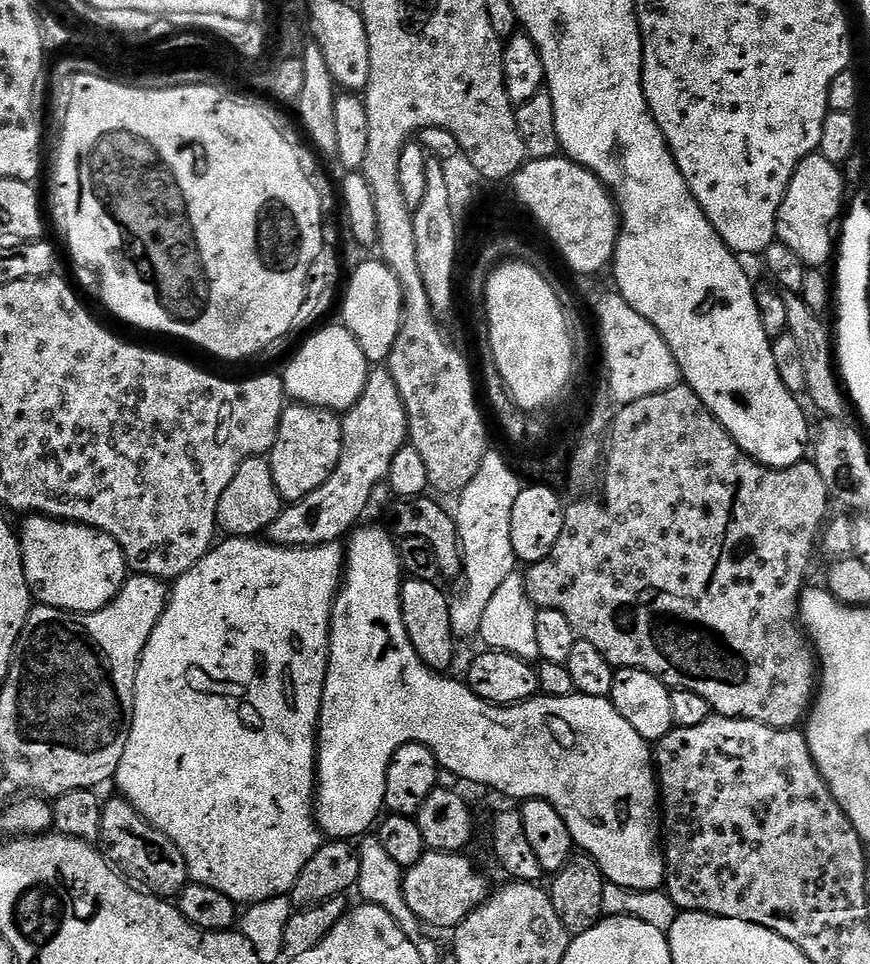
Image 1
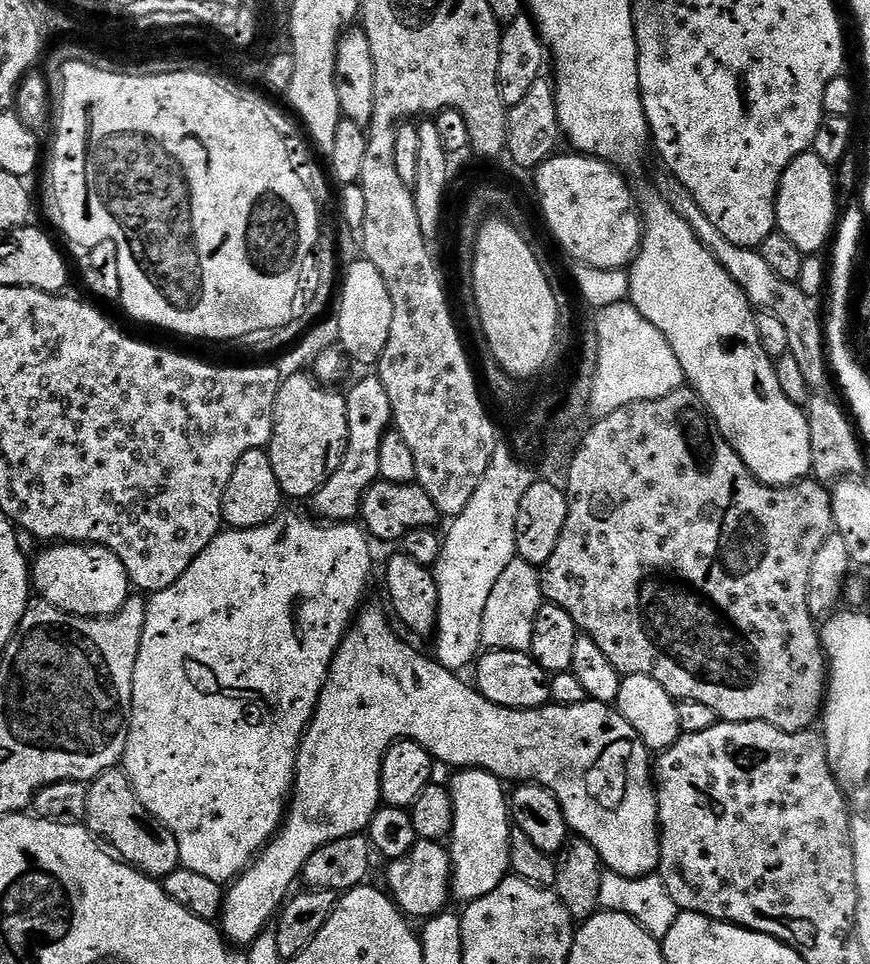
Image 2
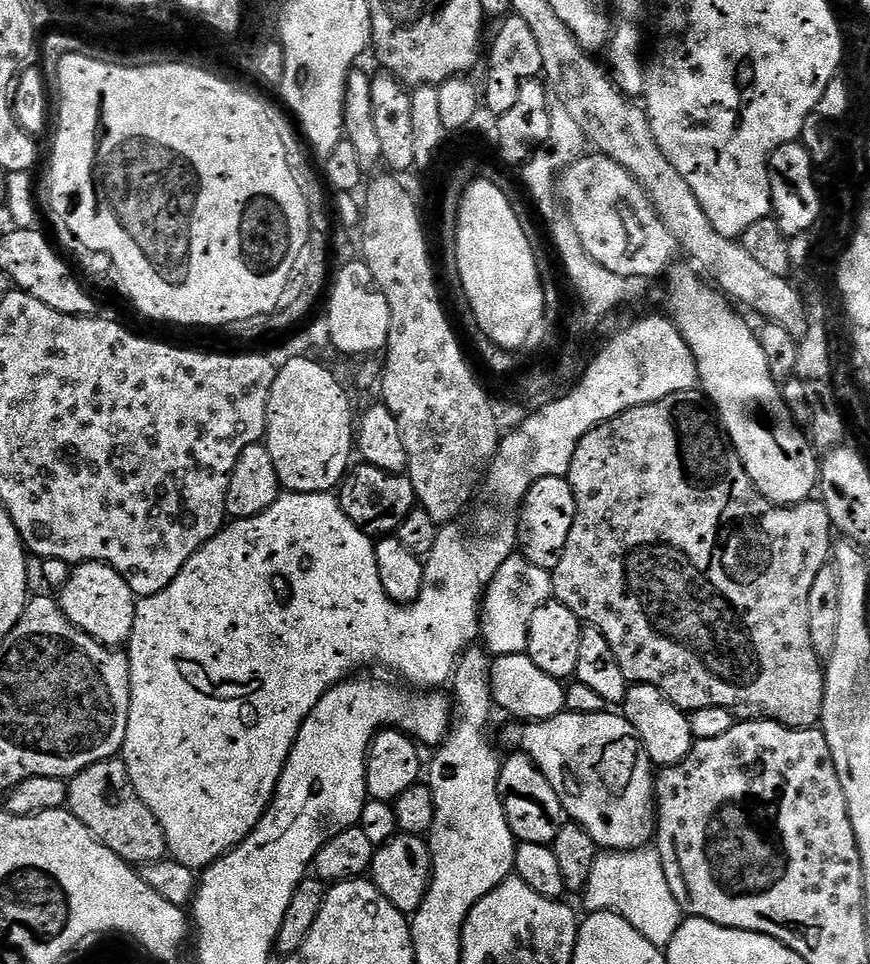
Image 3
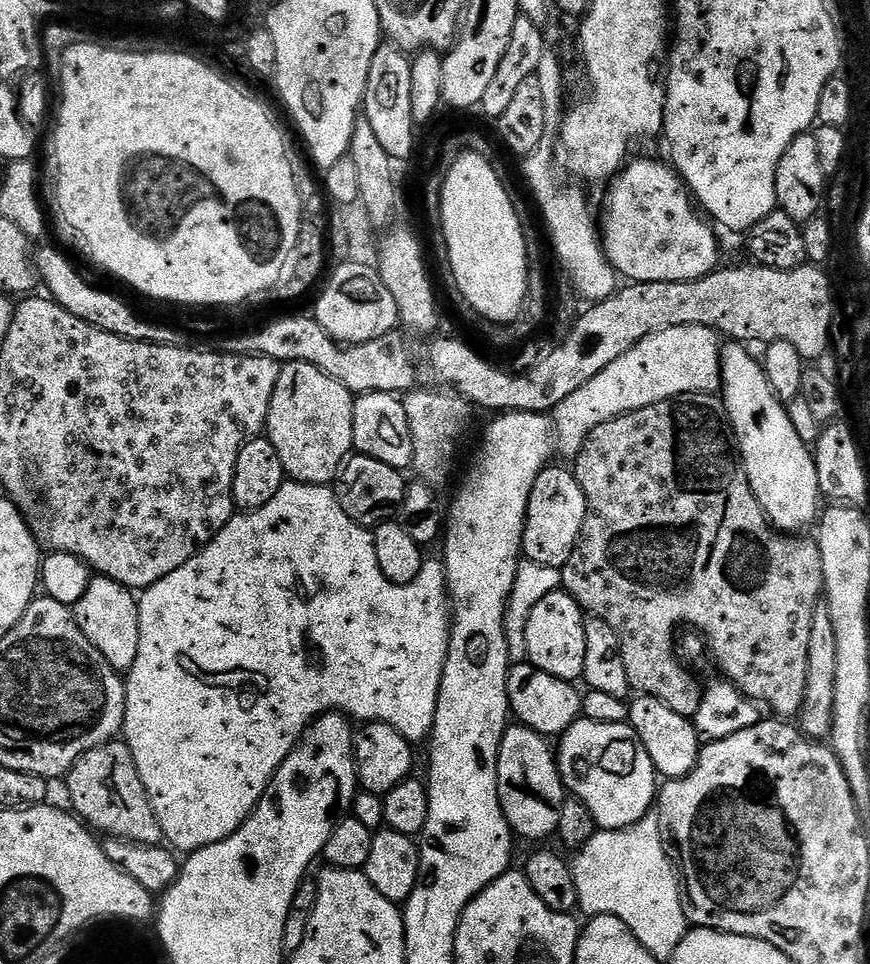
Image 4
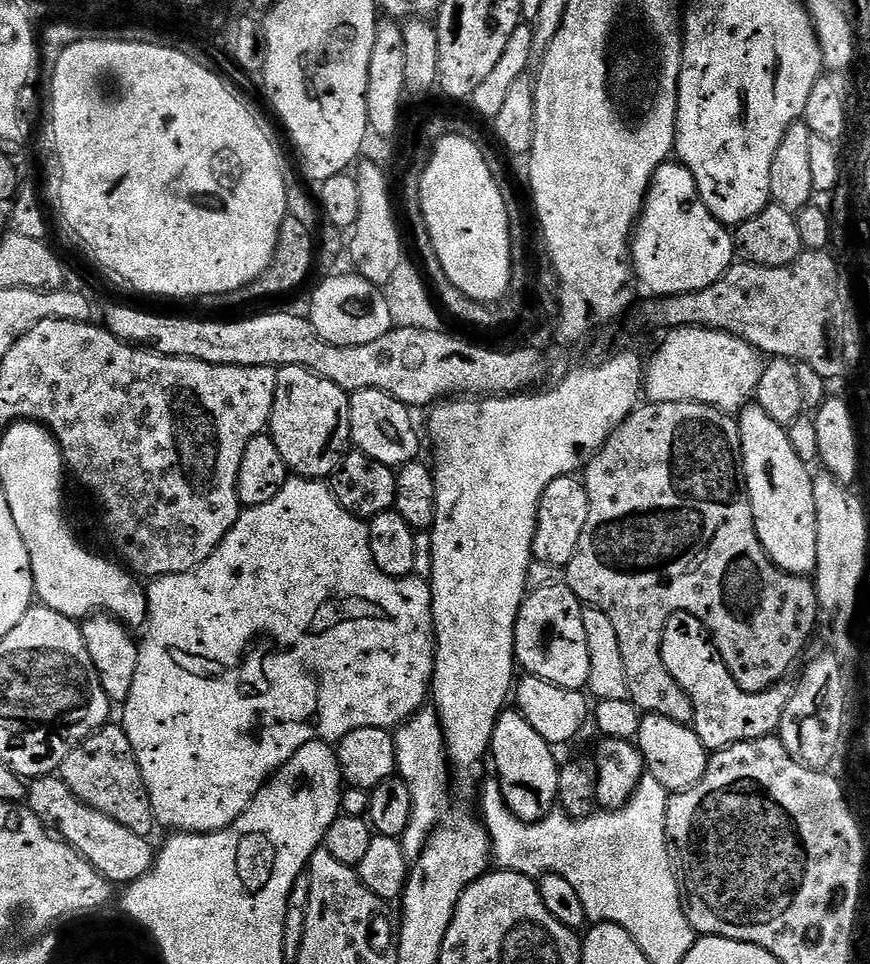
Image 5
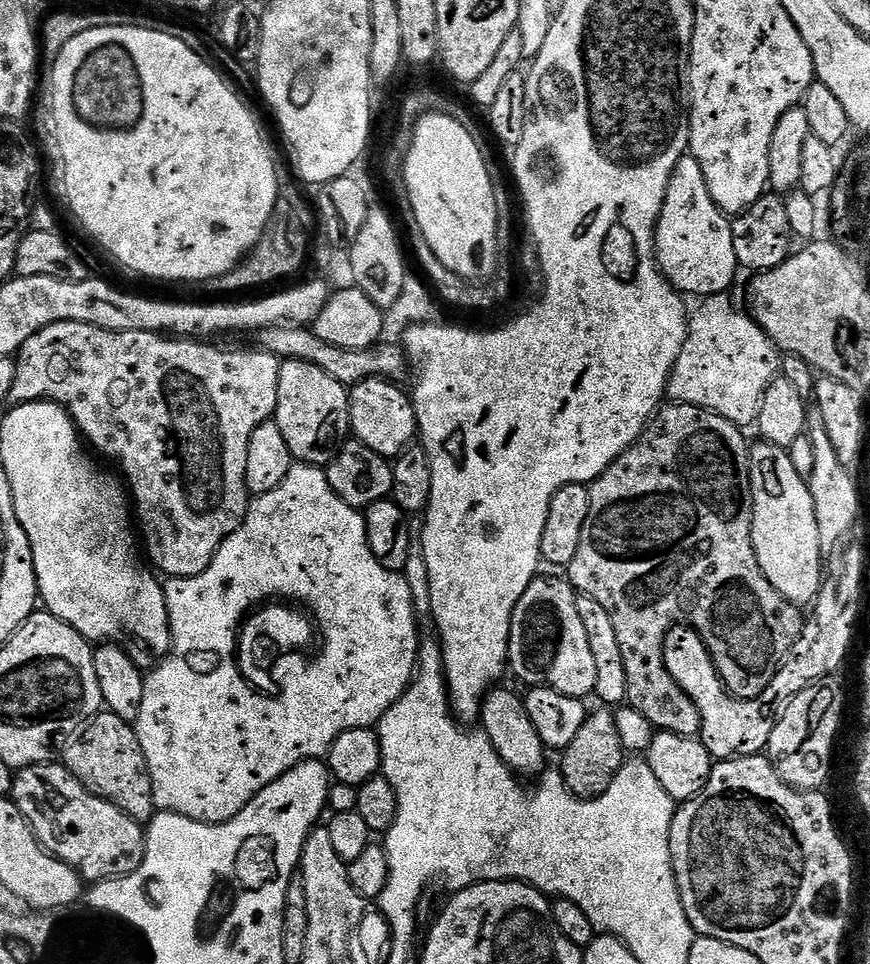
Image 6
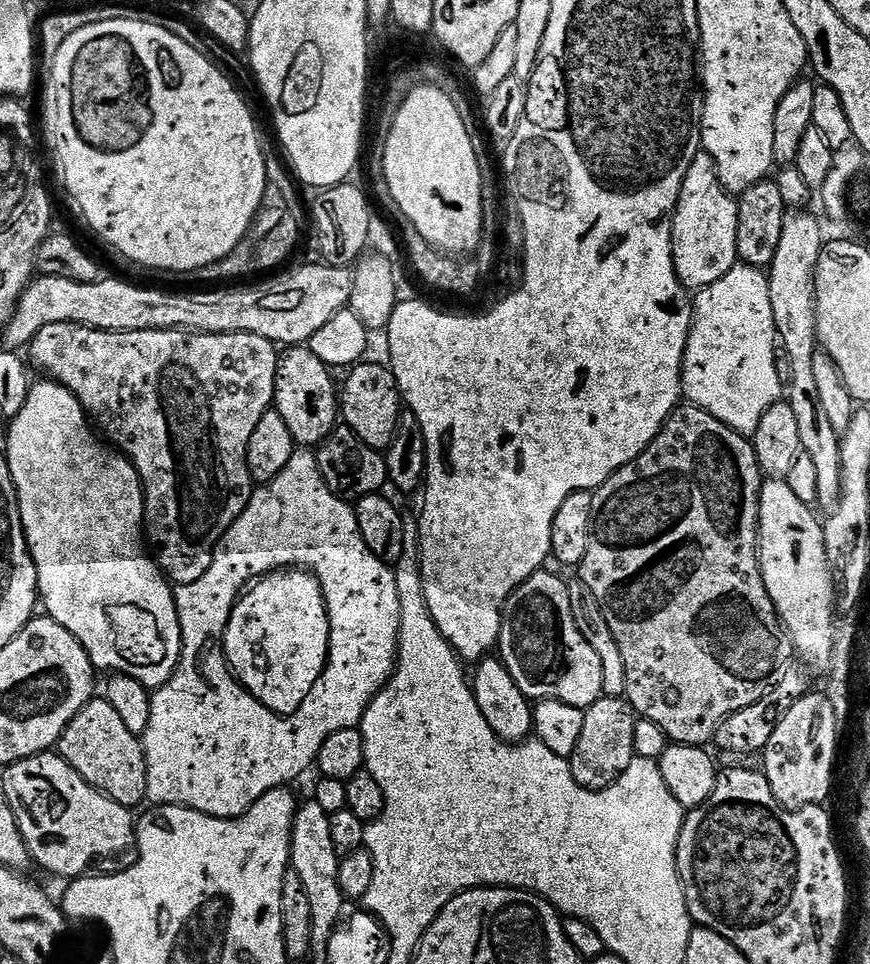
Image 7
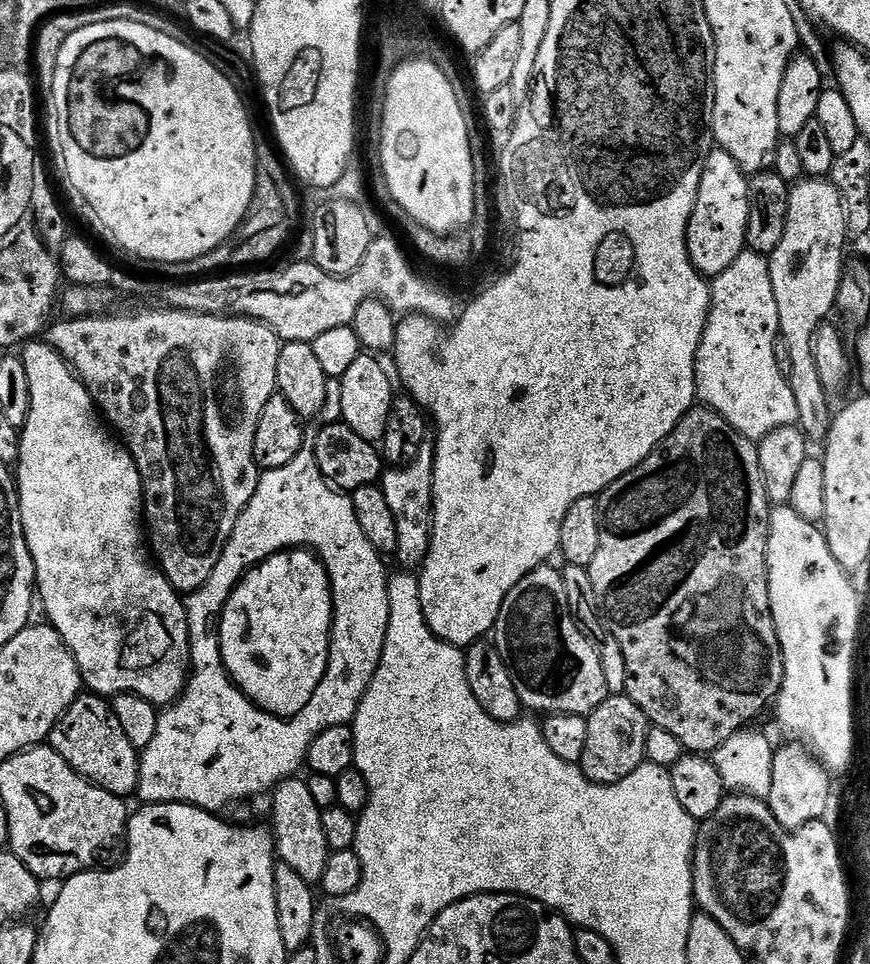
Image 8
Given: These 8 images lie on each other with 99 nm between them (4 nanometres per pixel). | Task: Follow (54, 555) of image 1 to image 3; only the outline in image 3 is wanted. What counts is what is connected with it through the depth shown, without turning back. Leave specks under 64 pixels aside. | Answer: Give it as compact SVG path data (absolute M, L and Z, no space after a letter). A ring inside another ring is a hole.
M88 560L85 564L75 565L69 571L68 581L59 589L58 603L64 611L64 616L70 618L74 626L78 626L100 644L127 645L130 634L134 630L136 600L126 578L110 565L97 560Z

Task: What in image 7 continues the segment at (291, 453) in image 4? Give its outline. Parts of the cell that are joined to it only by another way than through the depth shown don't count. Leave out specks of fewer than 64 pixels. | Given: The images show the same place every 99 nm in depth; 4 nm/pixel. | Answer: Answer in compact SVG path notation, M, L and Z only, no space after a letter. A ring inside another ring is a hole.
M292 346L285 352L288 353L285 356L283 353L276 365L274 411L282 414L297 445L319 446L337 428L341 419L337 381L336 384L332 381L333 373L328 365L307 346Z

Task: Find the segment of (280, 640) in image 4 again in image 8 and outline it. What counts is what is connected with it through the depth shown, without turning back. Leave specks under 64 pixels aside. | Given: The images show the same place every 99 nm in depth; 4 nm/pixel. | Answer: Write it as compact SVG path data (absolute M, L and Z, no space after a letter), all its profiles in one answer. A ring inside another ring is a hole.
M306 446L301 450L294 462L286 462L286 466L261 475L254 498L250 498L246 510L242 510L228 545L218 558L218 566L214 566L214 574L210 574L201 588L187 597L192 666L184 693L176 703L167 705L160 712L154 742L142 750L138 796L141 796L144 804L189 804L213 814L223 813L223 808L239 800L248 800L263 792L271 793L282 781L293 779L299 773L296 771L305 767L310 742L314 742L322 730L330 730L330 726L351 725L356 718L360 699L366 694L378 670L382 646L386 642L386 626L390 622L390 572L384 569L380 560L383 560L381 553L370 546L366 534L362 534L362 526L358 526L358 514L354 514L351 495L329 484L322 470L318 470L311 447ZM280 544L316 544L316 548L324 552L328 568L332 568L332 580L336 580L336 648L332 648L332 668L328 668L328 680L320 684L316 700L312 700L312 708L308 708L300 720L292 720L292 724L280 724L280 720L260 716L256 708L248 708L248 704L244 704L244 700L240 700L240 696L228 688L224 668L220 668L220 650L216 645L216 620L220 620L220 604L224 604L224 596L228 596L232 580L236 580L236 576L240 576L240 572L244 572L252 560L260 560L260 556L268 556L268 552L276 552Z

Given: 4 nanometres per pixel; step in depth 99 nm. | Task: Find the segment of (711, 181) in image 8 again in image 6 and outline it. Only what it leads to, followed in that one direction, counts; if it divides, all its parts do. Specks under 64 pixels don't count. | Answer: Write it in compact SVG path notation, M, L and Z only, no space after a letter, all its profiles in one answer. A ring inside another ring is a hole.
M685 154L676 163L676 169L670 178L670 186L666 190L666 202L662 206L662 214L656 223L656 263L664 273L664 279L677 292L687 294L689 297L692 295L707 298L727 293L728 286L735 278L736 272L738 273L732 220L718 207L714 198L710 198L710 190L706 186L702 166L690 154Z

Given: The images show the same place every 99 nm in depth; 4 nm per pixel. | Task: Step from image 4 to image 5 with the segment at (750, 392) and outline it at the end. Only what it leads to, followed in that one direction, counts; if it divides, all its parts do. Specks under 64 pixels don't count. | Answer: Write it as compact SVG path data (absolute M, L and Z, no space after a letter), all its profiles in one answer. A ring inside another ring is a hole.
M752 402L738 414L740 453L744 459L744 481L748 487L754 526L766 554L791 576L815 573L818 558L818 522L814 510L813 473L790 446L788 429L774 422L766 410Z

